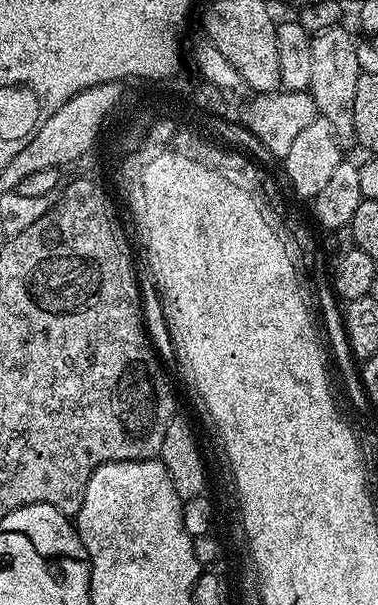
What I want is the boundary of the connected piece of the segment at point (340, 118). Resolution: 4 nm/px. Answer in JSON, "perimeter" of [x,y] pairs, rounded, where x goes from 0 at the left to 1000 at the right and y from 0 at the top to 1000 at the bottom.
{"perimeter":[[[899,40],[852,50],[823,64],[828,79],[828,126],[817,152],[833,167],[841,193],[870,198],[881,218],[899,236],[926,236],[939,226],[934,212],[934,164],[944,160],[944,132],[952,112],[944,106],[944,69],[929,64],[929,56],[915,50],[915,41]]]}

